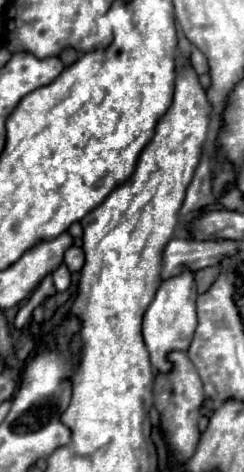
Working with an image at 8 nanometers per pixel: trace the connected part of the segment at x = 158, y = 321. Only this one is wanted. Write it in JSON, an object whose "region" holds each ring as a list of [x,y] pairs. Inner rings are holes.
{"region":[[[182,271],[176,277],[170,277],[160,283],[154,301],[150,303],[146,315],[144,315],[144,327],[142,335],[146,341],[146,347],[150,351],[150,361],[160,373],[170,373],[172,363],[168,361],[168,355],[172,351],[186,351],[190,347],[194,329],[196,329],[196,285],[194,285],[194,273]]]}

